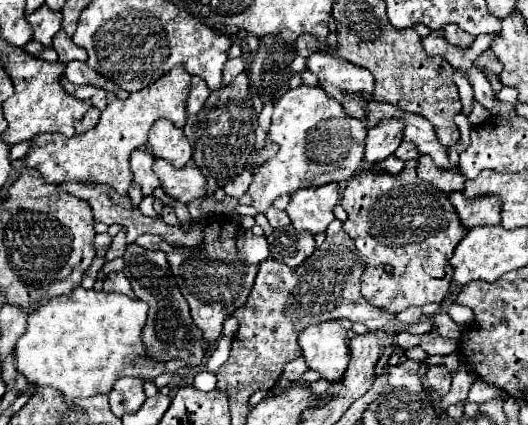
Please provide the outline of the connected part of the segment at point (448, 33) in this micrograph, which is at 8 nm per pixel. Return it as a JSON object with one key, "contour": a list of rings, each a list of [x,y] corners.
{"contour":[[[457,25],[443,27],[443,31],[445,31],[445,39],[447,39],[451,45],[455,45],[455,47],[463,47],[463,49],[467,49],[467,47],[471,47],[471,43],[475,41],[473,35],[461,31],[461,27],[457,27]]]}

